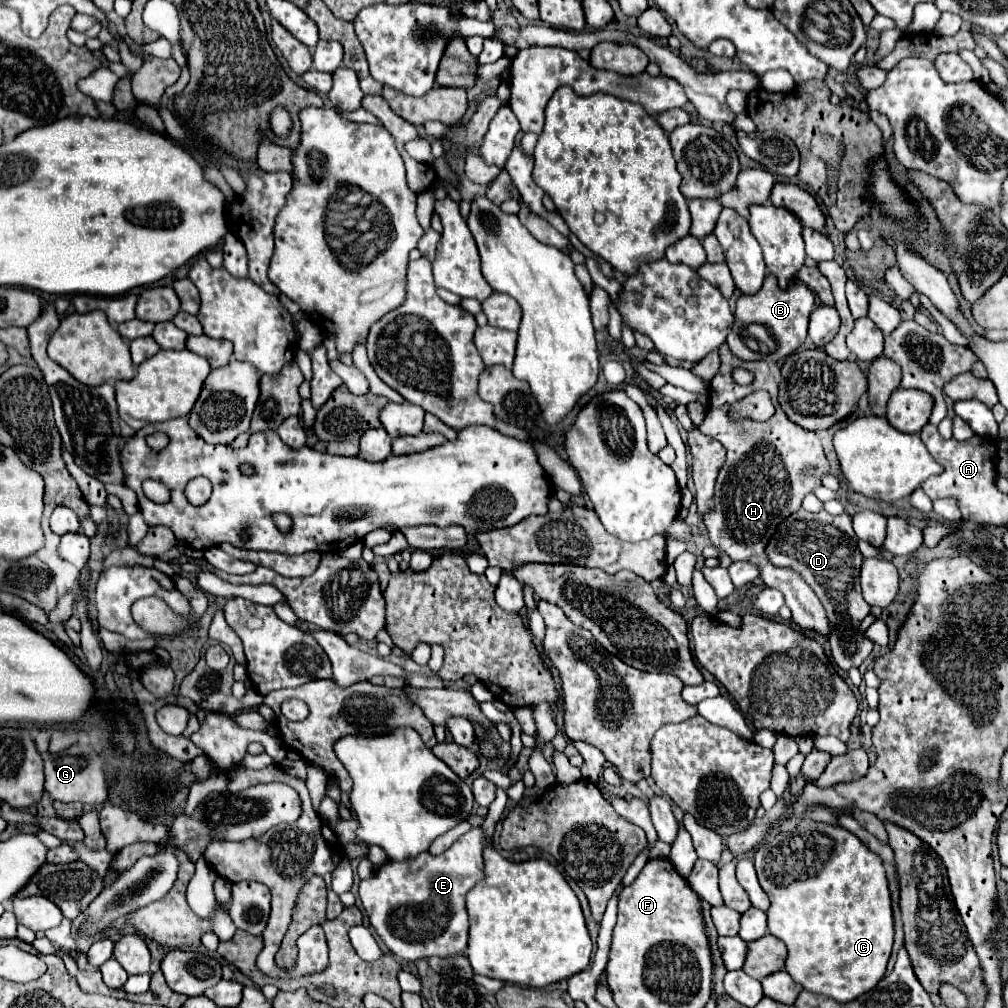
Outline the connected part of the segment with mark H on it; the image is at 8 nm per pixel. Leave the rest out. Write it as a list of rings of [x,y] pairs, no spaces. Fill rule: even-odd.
[[[727,344],[719,348],[719,356],[721,368],[711,380],[707,416],[699,426],[705,436],[715,438],[727,450],[727,462],[721,468],[715,484],[715,510],[705,516],[709,540],[731,560],[755,562],[761,568],[765,586],[777,588],[785,594],[785,604],[793,612],[793,622],[801,630],[815,630],[821,636],[829,636],[831,626],[825,608],[815,592],[795,570],[773,566],[765,554],[765,546],[771,534],[777,530],[779,522],[799,510],[805,494],[813,492],[815,486],[821,484],[821,476],[829,472],[829,462],[823,454],[823,446],[813,432],[795,426],[795,422],[791,422],[787,414],[783,414],[777,402],[777,380],[773,378],[767,362],[743,362],[731,354]],[[737,366],[747,368],[755,374],[755,382],[751,386],[739,386],[733,382],[731,370]],[[753,390],[769,390],[775,414],[765,422],[755,422],[751,418],[731,420],[729,410],[735,402],[739,402],[739,394],[751,394]]]

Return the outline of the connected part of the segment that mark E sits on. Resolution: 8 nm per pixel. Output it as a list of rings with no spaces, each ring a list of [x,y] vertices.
[[[471,828],[465,836],[461,836],[447,852],[439,856],[431,856],[429,852],[419,854],[417,858],[405,862],[385,862],[375,870],[375,874],[359,884],[359,898],[369,916],[369,922],[377,936],[385,942],[385,946],[399,960],[419,960],[419,958],[447,958],[467,950],[469,940],[469,922],[465,908],[465,894],[483,878],[483,848],[485,838],[481,828]]]

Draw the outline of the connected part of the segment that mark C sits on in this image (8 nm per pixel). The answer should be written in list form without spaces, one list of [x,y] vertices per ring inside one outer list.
[[[803,818],[795,832],[775,834],[775,838],[767,838],[755,850],[755,870],[761,888],[771,900],[767,928],[785,942],[789,950],[785,970],[795,982],[809,992],[835,998],[837,1002],[851,1002],[875,988],[885,974],[895,934],[887,874],[875,852],[841,826]]]

